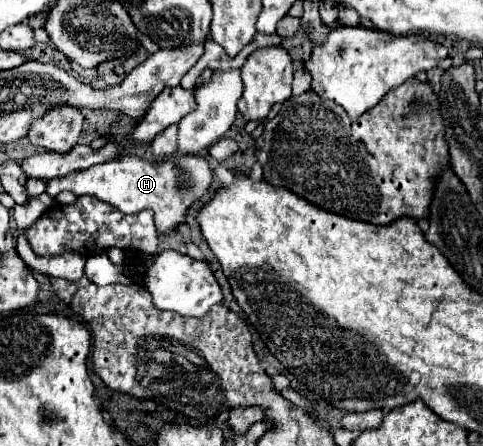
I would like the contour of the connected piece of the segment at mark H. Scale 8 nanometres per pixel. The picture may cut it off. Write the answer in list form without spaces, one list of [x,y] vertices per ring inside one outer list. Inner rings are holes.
[[[177,154],[177,162],[173,158],[165,158],[161,162],[149,162],[137,156],[123,156],[119,160],[103,162],[91,166],[89,170],[81,170],[77,174],[69,174],[65,178],[53,178],[47,184],[47,194],[55,198],[63,190],[71,190],[77,196],[91,194],[103,202],[113,204],[121,212],[141,212],[145,208],[153,210],[153,220],[157,232],[161,236],[169,236],[177,230],[179,224],[185,224],[187,210],[193,202],[203,198],[203,194],[211,188],[213,172],[203,156],[197,154]]]

